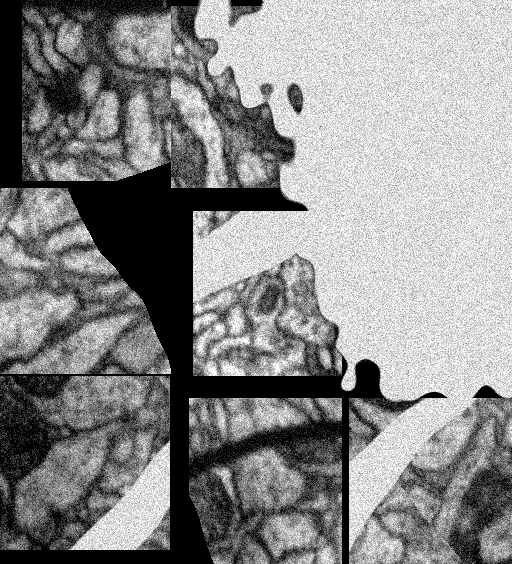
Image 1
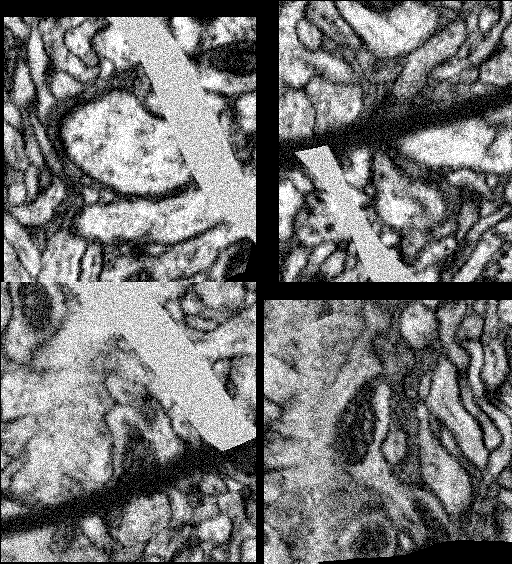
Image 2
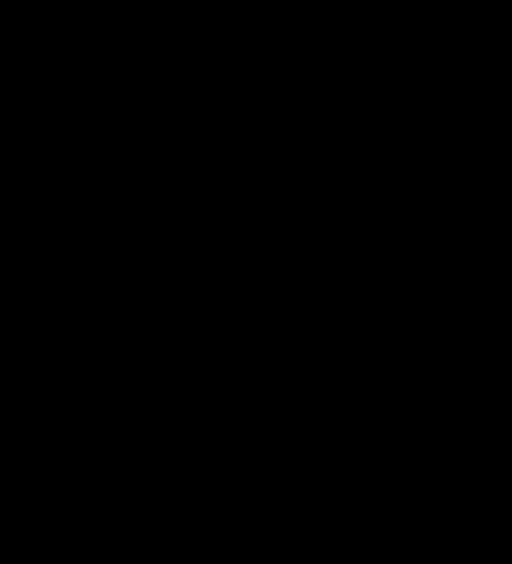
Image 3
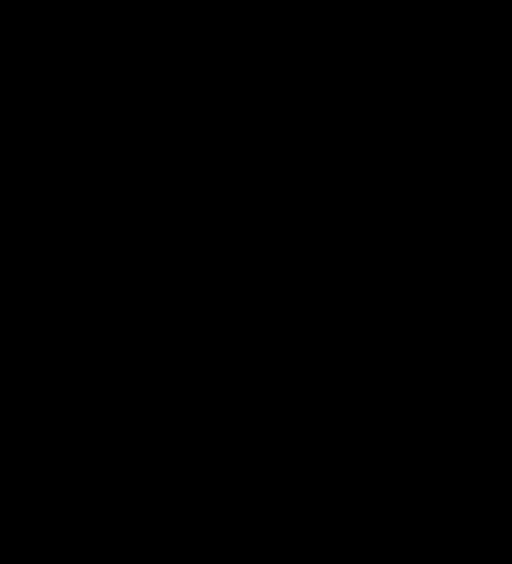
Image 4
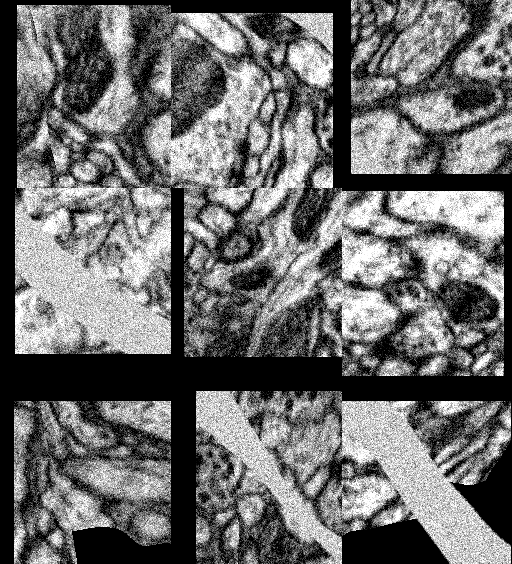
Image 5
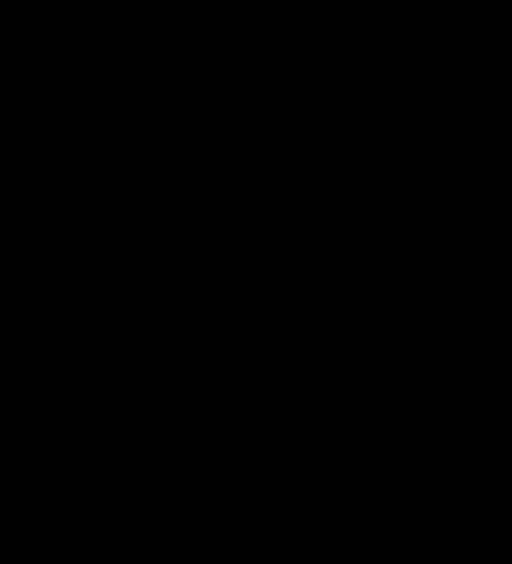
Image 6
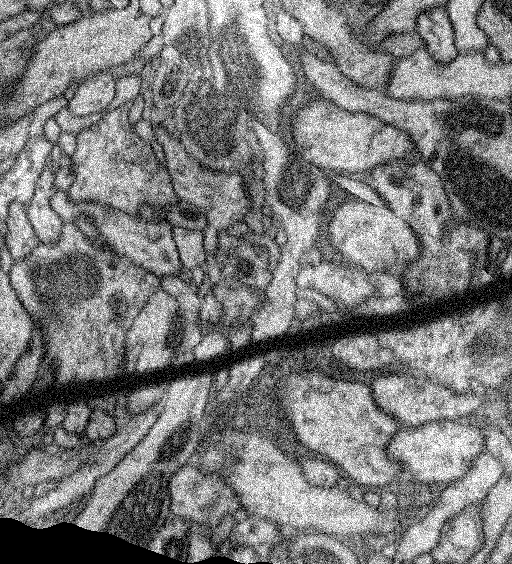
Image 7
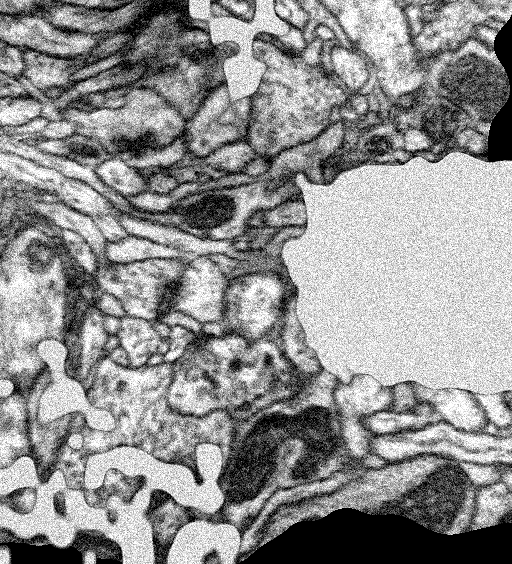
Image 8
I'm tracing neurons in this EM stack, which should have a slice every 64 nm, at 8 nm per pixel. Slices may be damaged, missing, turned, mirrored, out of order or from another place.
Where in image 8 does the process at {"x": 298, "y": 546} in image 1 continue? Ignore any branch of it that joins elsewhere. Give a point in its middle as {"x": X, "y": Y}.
{"x": 13, "y": 112}

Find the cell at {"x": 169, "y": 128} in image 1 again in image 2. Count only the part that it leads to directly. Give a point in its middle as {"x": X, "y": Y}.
{"x": 92, "y": 265}

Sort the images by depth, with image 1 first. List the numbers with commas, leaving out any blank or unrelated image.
1, 2, 5, 7, 8

